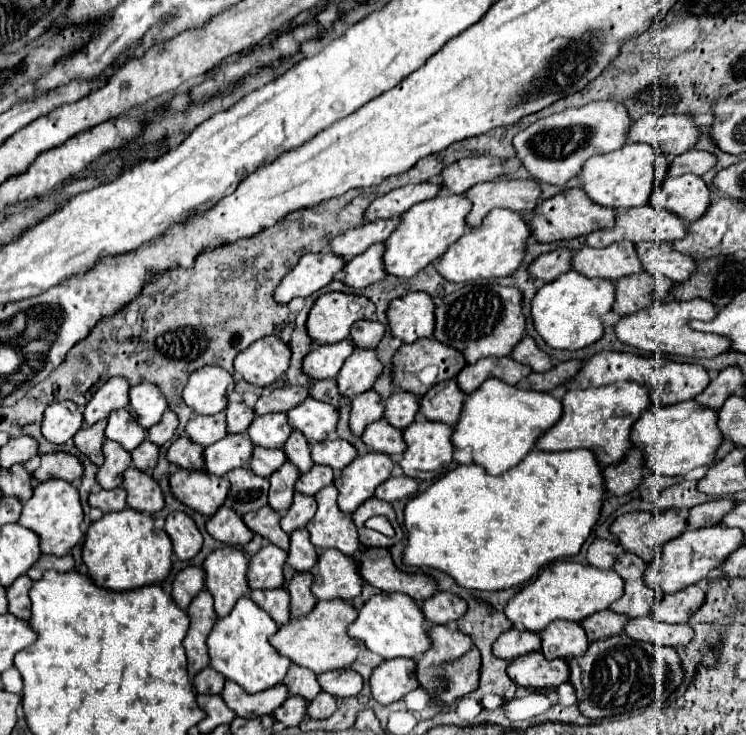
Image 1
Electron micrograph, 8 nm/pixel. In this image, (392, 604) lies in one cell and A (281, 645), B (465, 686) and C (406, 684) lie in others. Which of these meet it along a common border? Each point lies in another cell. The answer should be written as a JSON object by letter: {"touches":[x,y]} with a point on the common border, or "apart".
{"A":{"touches":[350,636]},"B":{"touches":[429,645]},"C":{"touches":[400,657]}}

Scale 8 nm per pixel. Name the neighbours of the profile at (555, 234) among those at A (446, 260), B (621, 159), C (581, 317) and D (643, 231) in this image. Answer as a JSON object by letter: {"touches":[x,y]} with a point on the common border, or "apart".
{"A":{"touches":[528,226]},"B":{"touches":[593,200]},"C":"apart","D":{"touches":[603,228]}}

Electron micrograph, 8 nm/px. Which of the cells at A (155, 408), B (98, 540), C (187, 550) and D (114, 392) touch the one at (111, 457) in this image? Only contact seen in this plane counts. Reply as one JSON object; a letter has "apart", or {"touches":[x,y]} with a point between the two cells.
{"A":"apart","B":"apart","C":"apart","D":"apart"}

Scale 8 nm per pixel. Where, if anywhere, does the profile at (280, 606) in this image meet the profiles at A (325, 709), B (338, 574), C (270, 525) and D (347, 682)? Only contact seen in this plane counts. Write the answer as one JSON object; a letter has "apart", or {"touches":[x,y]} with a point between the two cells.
{"A":"apart","B":"apart","C":"apart","D":"apart"}

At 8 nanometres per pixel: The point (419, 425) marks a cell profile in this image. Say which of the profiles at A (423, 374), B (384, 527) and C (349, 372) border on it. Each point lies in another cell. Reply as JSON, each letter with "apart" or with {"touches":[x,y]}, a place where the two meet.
{"A":"apart","B":"apart","C":"apart"}

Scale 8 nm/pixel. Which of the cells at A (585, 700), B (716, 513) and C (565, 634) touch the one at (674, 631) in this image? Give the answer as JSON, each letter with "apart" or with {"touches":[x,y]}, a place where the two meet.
{"A":{"touches":[648,642]},"B":"apart","C":"apart"}

